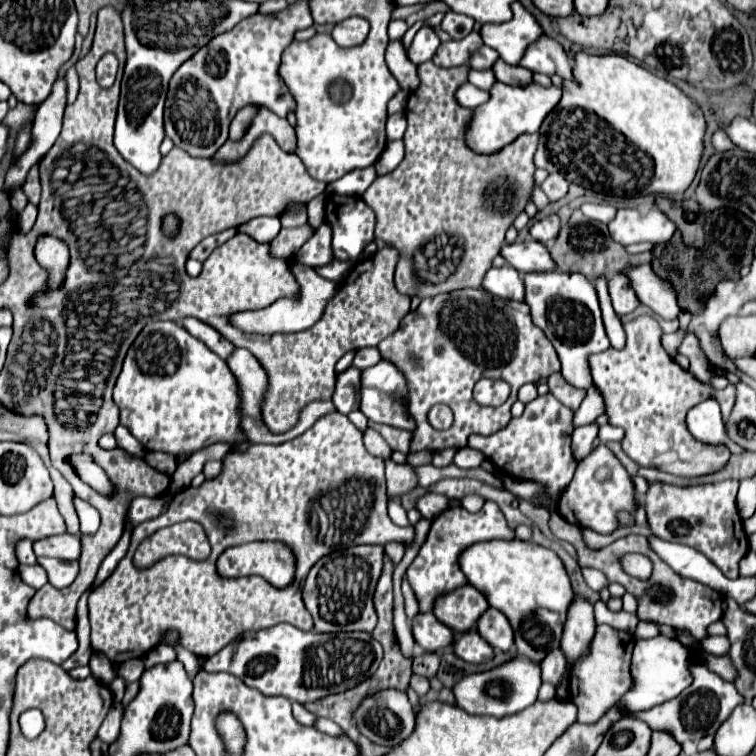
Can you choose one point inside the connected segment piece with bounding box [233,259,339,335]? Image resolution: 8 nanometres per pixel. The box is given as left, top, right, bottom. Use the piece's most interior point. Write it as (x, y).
(287, 315)

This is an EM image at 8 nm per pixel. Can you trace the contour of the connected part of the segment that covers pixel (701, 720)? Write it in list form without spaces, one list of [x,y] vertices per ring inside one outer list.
[[[693,665],[693,677],[693,685],[685,689],[677,699],[669,701],[667,705],[659,705],[657,709],[649,709],[645,713],[633,713],[633,717],[649,721],[651,729],[669,729],[679,743],[685,743],[687,739],[697,743],[705,735],[715,735],[725,717],[729,717],[729,713],[743,703],[743,697],[739,695],[733,683],[717,677],[717,673],[709,671],[705,665]]]

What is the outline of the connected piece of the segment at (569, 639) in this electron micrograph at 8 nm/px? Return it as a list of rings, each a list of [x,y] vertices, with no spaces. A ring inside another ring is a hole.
[[[575,593],[567,621],[563,627],[561,647],[565,649],[565,657],[573,663],[581,653],[585,653],[585,645],[589,645],[591,637],[595,633],[595,617],[593,617],[593,605],[579,593]]]

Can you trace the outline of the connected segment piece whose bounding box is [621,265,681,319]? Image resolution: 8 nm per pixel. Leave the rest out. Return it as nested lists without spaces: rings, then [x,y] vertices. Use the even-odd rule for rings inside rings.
[[[635,265],[621,271],[627,275],[631,289],[635,291],[637,299],[647,305],[655,315],[663,319],[675,319],[681,309],[677,305],[677,295],[669,281],[659,279],[651,265]]]

